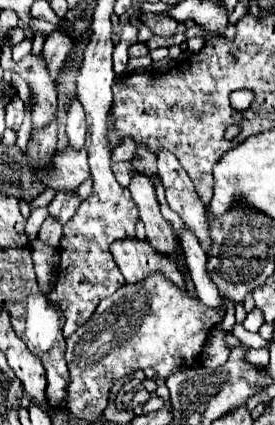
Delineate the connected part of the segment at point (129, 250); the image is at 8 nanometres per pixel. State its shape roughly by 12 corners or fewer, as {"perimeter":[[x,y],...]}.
{"perimeter":[[149,240],[113,242],[111,254],[127,282],[163,272],[185,286],[175,262]]}

